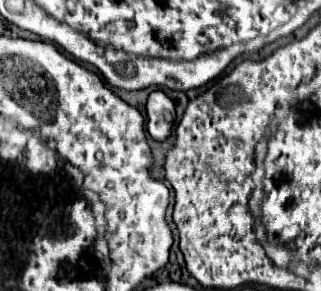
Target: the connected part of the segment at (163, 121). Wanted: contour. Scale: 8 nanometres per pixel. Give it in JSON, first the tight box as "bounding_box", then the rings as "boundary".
{"bounding_box":[147,90,175,140],"boundary":[[[155,90],[147,98],[147,132],[155,140],[165,140],[171,134],[175,122],[175,104],[161,90]]]}

